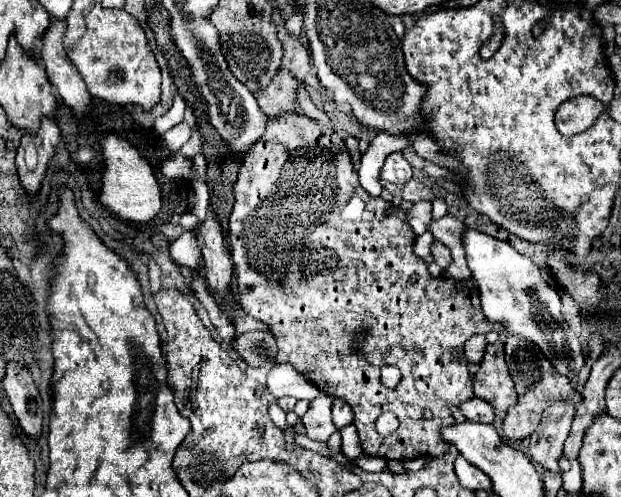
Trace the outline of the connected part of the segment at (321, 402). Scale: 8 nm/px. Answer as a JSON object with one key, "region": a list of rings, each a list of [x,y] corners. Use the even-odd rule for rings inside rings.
{"region":[[[320,393],[312,403],[310,409],[306,411],[306,415],[302,417],[306,435],[310,439],[318,439],[318,441],[328,441],[328,437],[336,431],[332,419],[330,419],[330,407],[332,407],[334,397],[328,393]]]}

